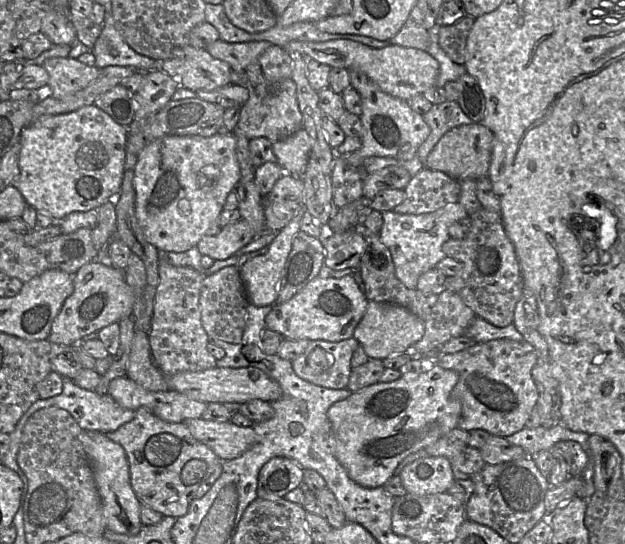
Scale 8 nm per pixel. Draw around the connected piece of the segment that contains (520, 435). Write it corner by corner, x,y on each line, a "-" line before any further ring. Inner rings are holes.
559,424
551,428
538,427
535,429
523,428
522,430
506,437
506,439
524,449
527,456
531,457
542,450
550,450
560,441
575,441
586,452
588,458
594,455
589,447
589,434
574,432
564,425

